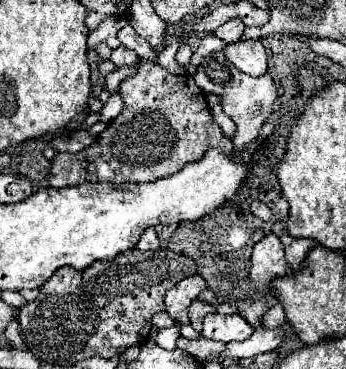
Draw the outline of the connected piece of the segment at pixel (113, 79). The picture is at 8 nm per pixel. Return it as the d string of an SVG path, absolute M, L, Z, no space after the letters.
M138 64L133 67L119 67L114 72L110 73L106 77L106 87L110 94L113 94L119 90L119 84L124 78L131 76L136 73L136 68L138 68Z

